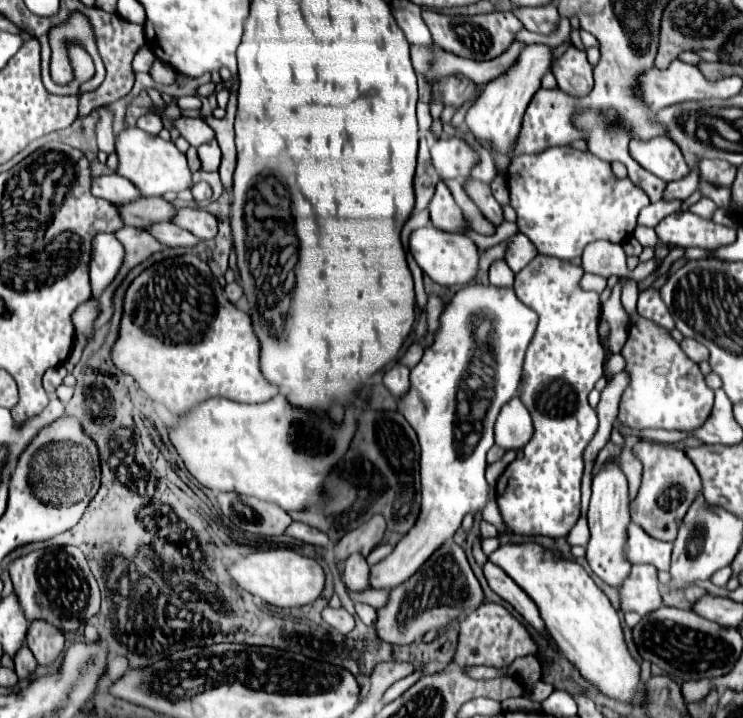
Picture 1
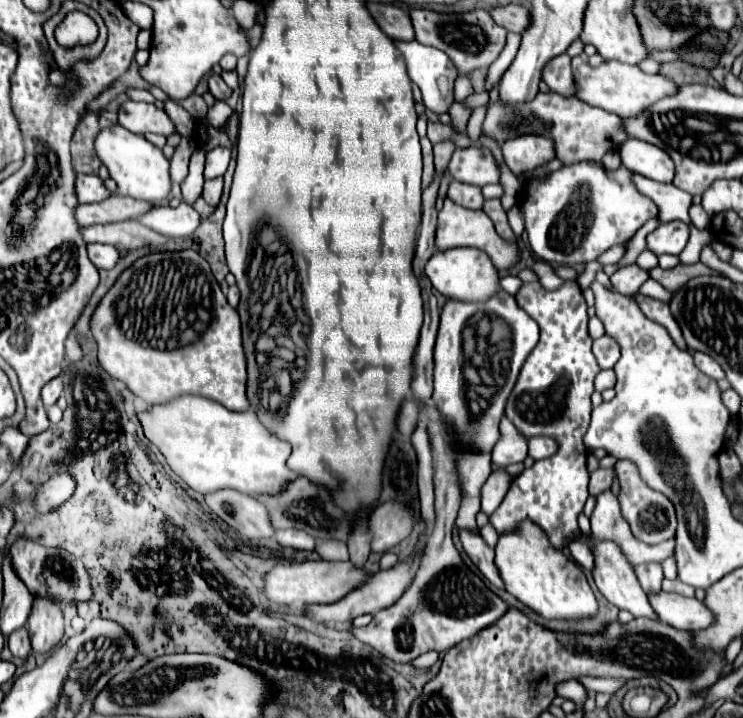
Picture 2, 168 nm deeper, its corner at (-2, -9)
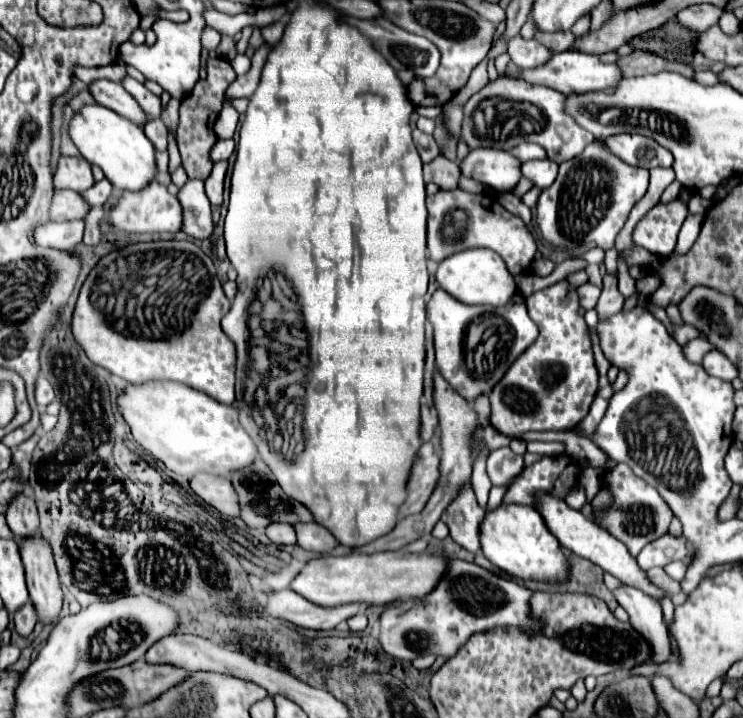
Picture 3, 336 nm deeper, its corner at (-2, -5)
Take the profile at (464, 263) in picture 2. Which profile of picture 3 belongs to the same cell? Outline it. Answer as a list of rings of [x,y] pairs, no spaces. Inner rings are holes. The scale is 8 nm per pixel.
[[[468,249],[464,253],[456,253],[448,259],[444,259],[438,265],[436,271],[436,281],[438,285],[450,293],[454,299],[466,305],[506,305],[512,295],[516,293],[516,283],[510,271],[506,269],[506,263],[496,255],[494,251],[488,249]]]

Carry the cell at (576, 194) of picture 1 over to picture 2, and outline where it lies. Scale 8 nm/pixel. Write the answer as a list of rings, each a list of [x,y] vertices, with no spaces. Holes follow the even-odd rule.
[[[574,163],[564,165],[558,171],[548,173],[544,179],[534,179],[524,187],[524,199],[520,203],[520,213],[524,217],[528,243],[532,251],[552,263],[552,265],[576,265],[576,263],[588,263],[592,259],[598,259],[604,251],[608,251],[612,245],[626,243],[634,237],[634,233],[650,219],[658,215],[658,207],[644,195],[632,187],[632,171],[626,167],[620,167],[616,171],[608,171],[604,165],[598,163]]]

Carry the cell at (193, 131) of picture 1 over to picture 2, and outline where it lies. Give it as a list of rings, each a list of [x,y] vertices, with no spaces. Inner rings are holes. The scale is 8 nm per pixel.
[[[126,101],[118,111],[118,121],[132,133],[160,133],[170,137],[176,133],[174,121],[168,117],[164,109],[158,109],[150,103]]]

